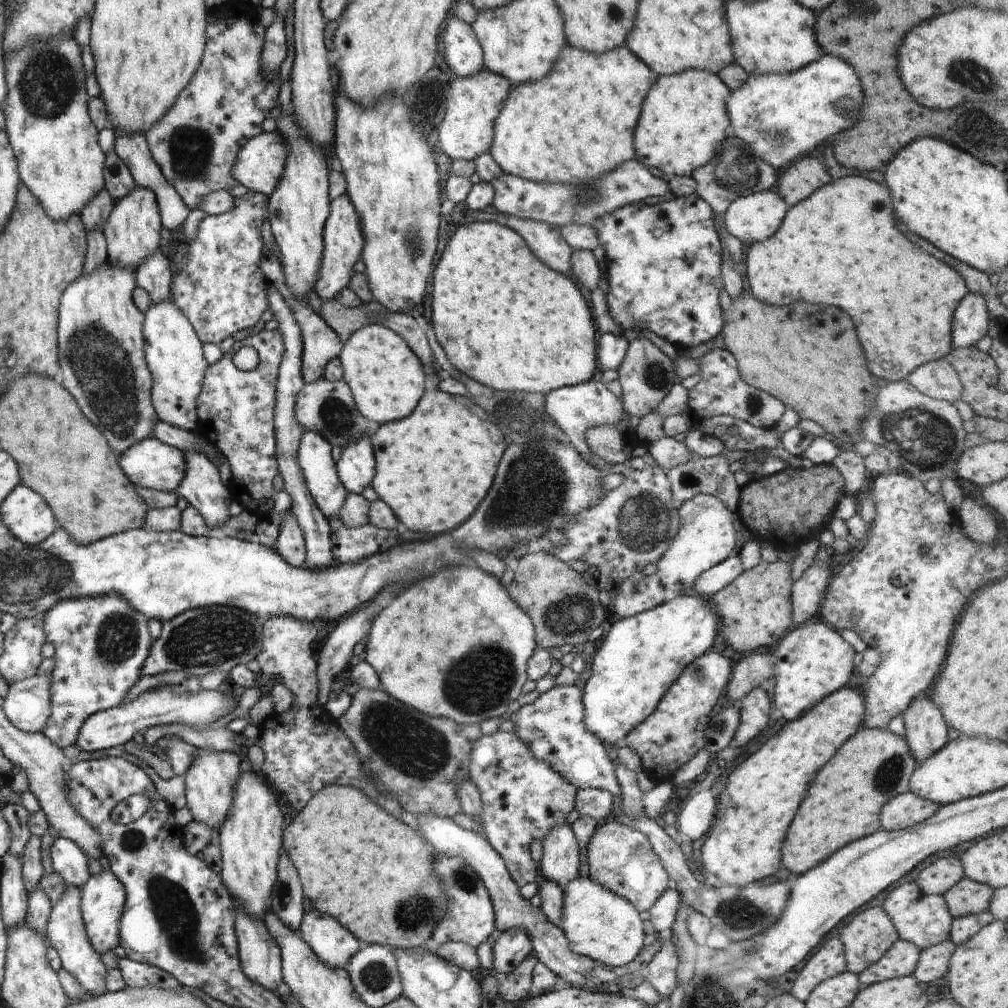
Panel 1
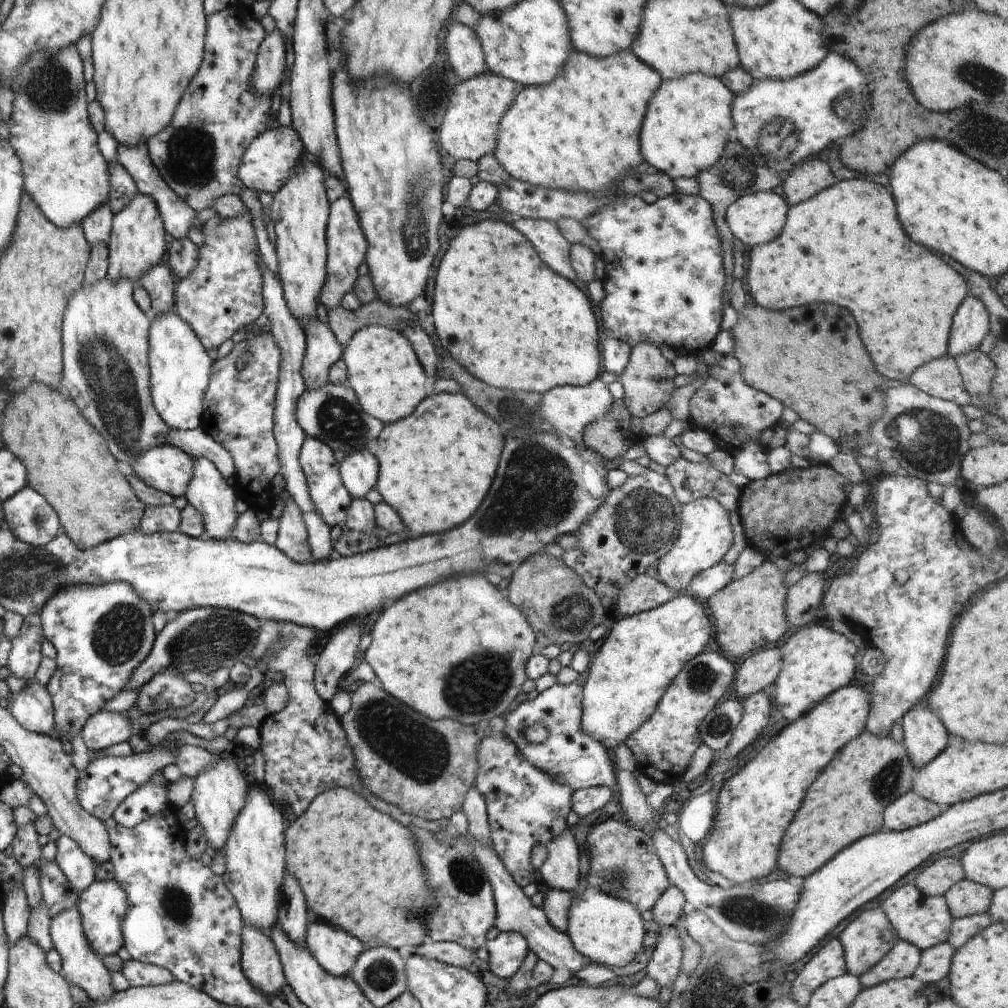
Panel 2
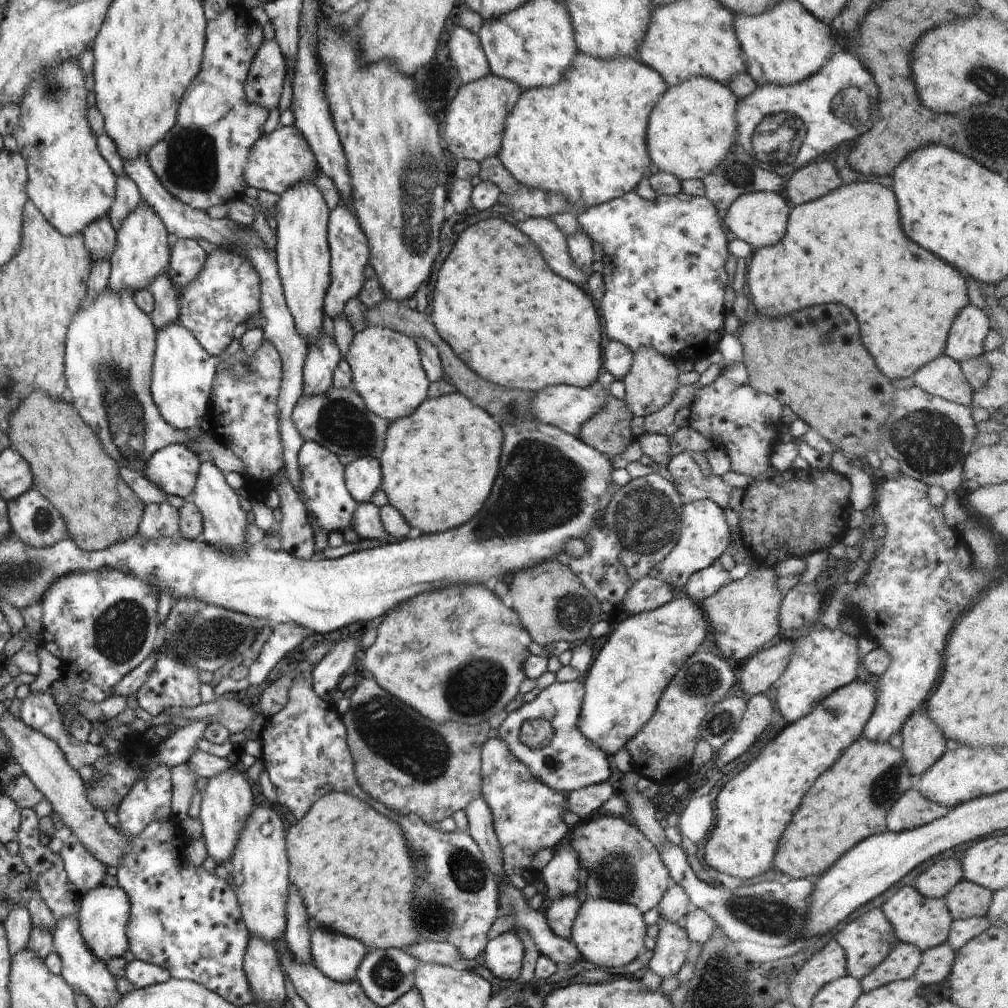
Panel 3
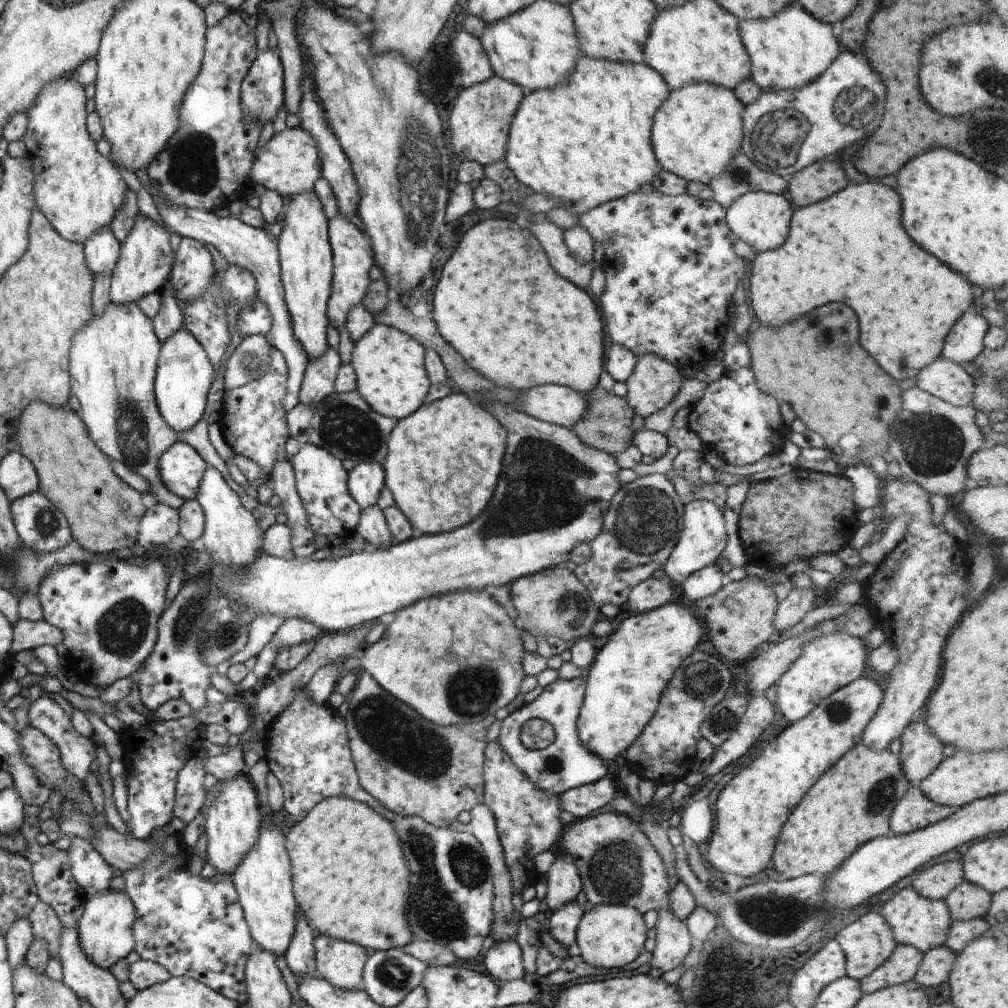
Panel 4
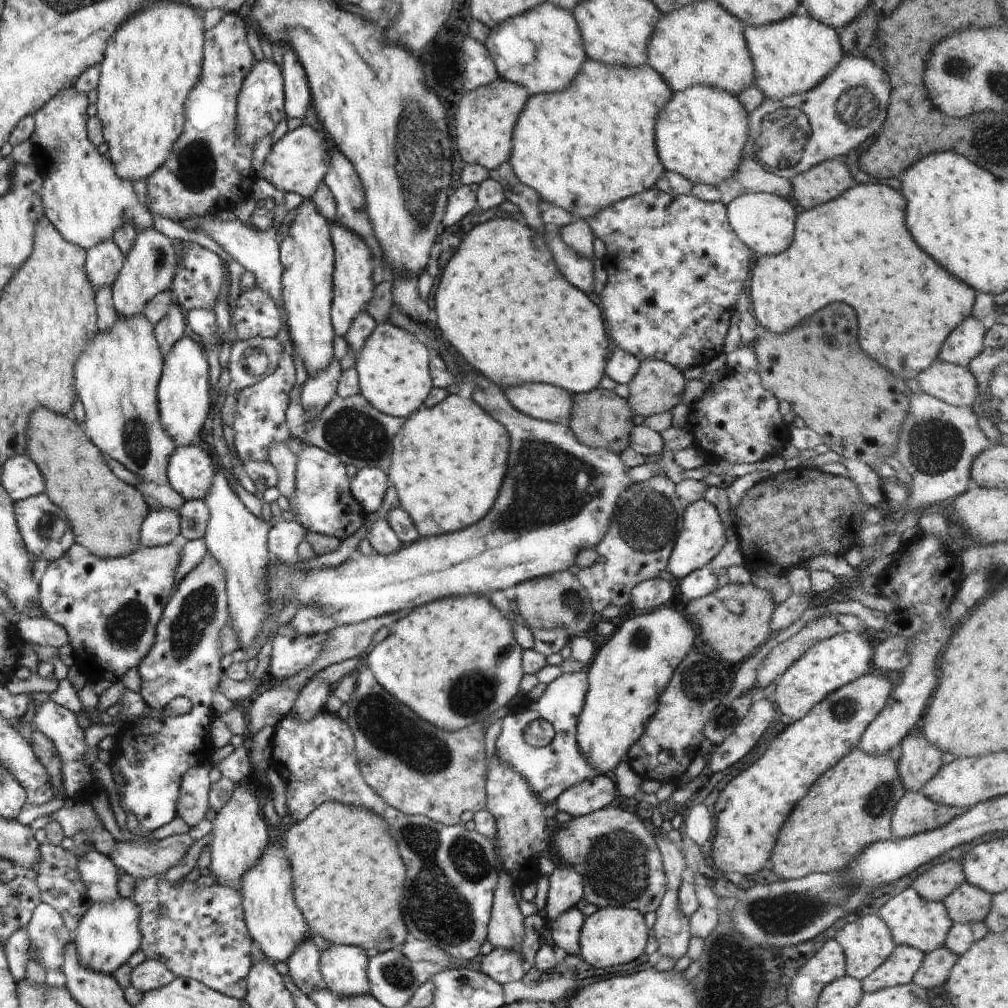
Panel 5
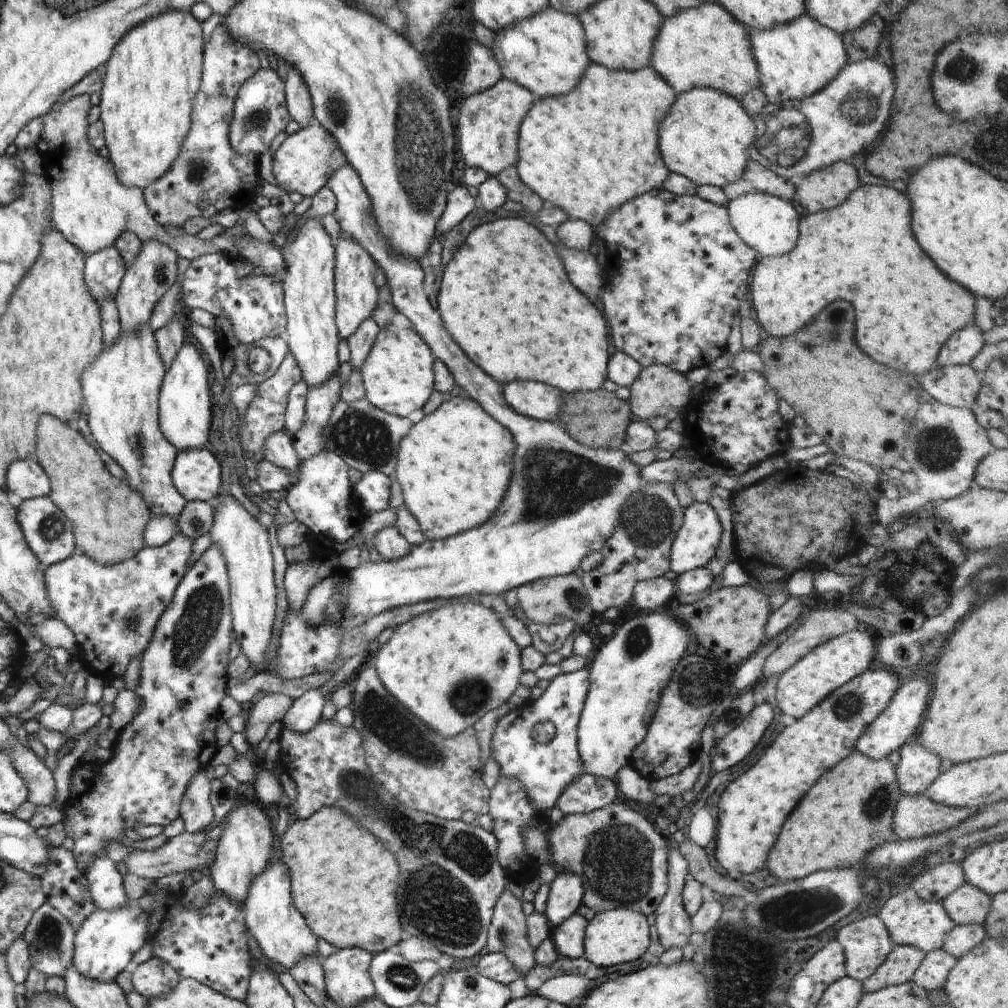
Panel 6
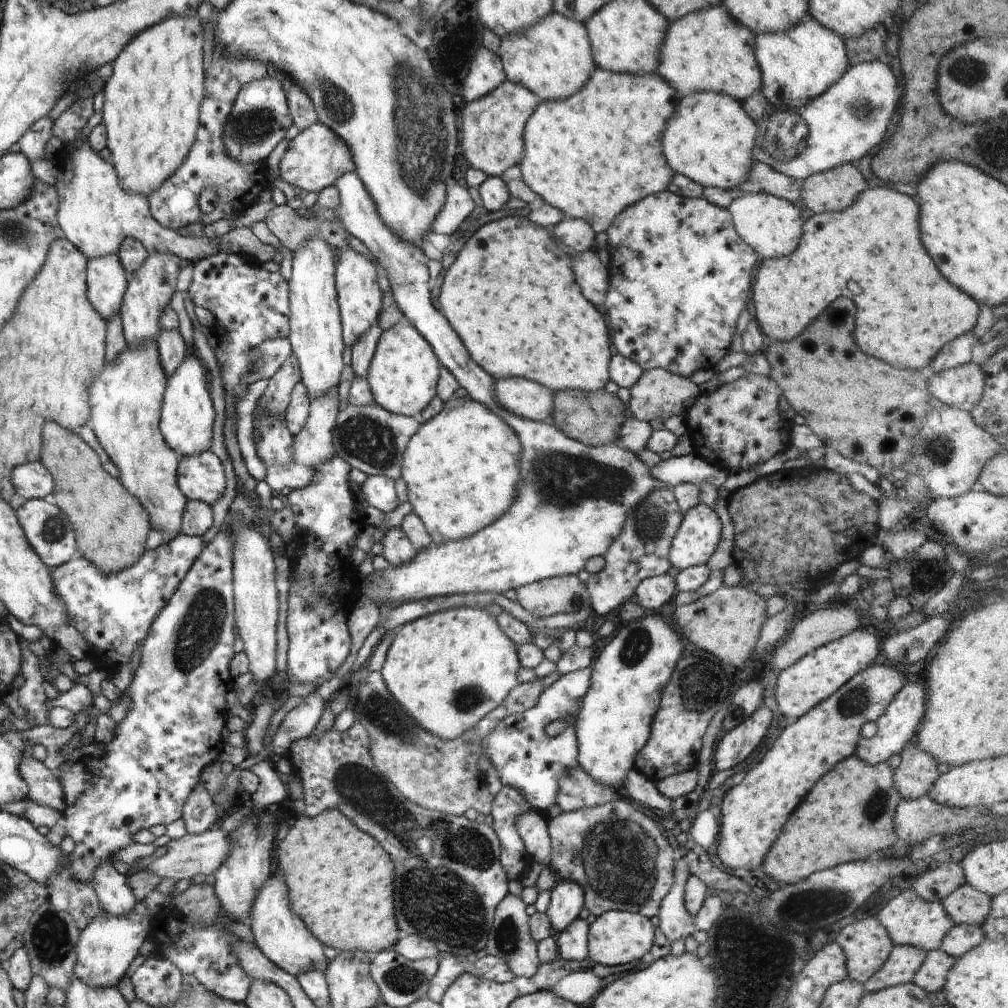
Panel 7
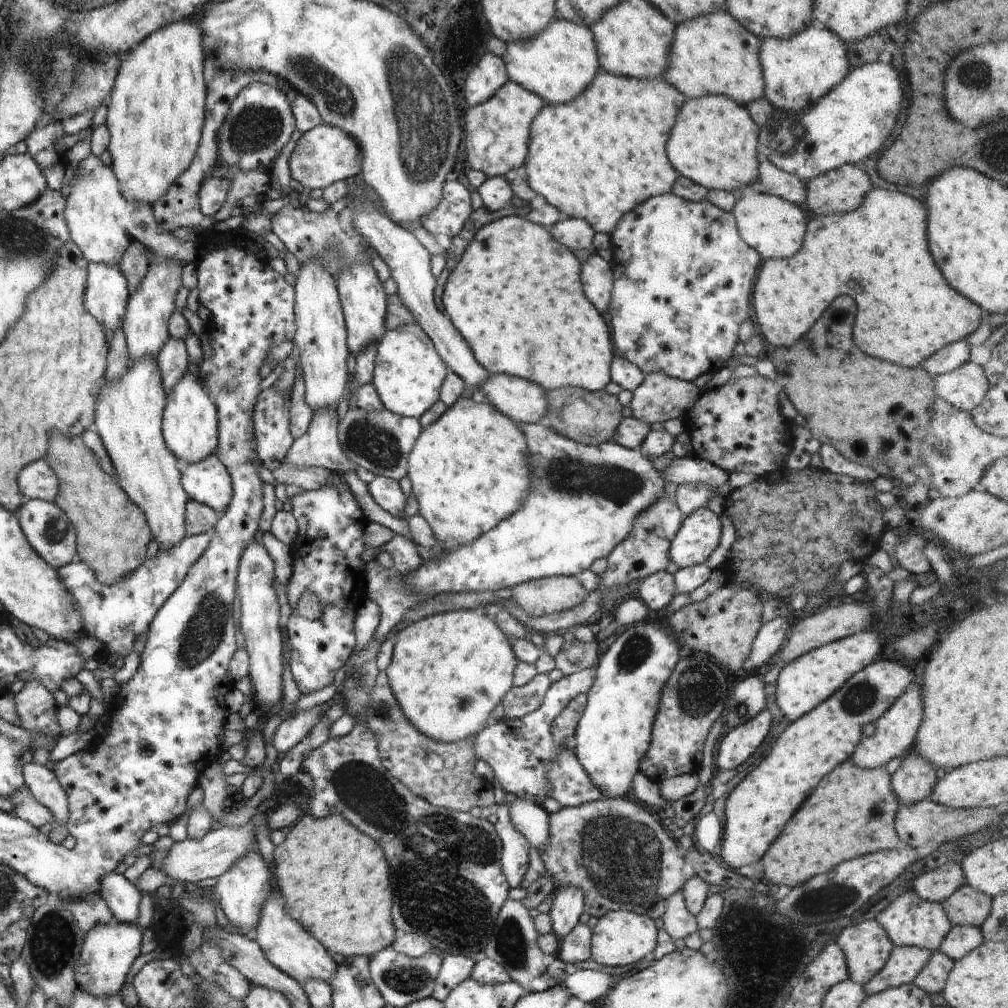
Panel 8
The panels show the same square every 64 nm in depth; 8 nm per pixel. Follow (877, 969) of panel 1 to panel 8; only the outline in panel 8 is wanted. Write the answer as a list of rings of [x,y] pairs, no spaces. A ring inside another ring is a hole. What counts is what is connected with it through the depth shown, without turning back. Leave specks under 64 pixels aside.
[[[893,946],[884,968],[869,982],[863,985],[866,995],[879,994],[891,987],[900,987],[913,983],[920,970],[930,959],[927,949],[908,946]]]

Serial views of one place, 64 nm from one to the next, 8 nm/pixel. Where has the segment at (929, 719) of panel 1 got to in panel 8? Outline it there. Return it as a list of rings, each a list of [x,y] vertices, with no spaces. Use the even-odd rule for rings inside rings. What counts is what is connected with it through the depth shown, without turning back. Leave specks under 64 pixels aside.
[[[911,749],[892,775],[891,788],[901,804],[916,804],[929,799],[937,784],[937,770],[922,754]]]

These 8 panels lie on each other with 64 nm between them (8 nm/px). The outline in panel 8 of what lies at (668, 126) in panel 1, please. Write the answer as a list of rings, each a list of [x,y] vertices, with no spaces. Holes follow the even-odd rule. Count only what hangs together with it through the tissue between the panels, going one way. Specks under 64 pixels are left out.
[[[706,94],[700,98],[685,98],[680,113],[668,134],[666,154],[678,175],[692,180],[707,190],[726,190],[737,195],[747,191],[747,186],[759,179],[758,155],[759,127],[752,121],[746,107],[736,104],[723,95]]]

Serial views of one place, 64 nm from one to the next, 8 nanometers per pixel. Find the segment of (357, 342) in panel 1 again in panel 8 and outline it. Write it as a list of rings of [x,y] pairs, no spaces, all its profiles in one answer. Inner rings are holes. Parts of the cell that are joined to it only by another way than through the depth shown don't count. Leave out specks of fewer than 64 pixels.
[[[404,324],[387,331],[377,343],[372,386],[385,410],[418,419],[439,400],[447,370],[424,330],[418,324]]]

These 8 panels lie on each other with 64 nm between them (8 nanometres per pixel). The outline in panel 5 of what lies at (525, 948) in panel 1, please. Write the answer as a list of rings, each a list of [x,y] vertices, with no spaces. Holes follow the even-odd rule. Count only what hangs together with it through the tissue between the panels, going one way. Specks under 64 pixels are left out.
[[[503,948],[493,949],[491,953],[484,955],[480,962],[480,971],[501,985],[523,980],[526,969],[520,955]]]

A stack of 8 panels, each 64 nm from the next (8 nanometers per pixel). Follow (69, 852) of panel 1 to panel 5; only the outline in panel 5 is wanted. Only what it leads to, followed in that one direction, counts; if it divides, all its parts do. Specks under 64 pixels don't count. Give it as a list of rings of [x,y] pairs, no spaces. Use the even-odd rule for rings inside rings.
[[[91,847],[77,863],[78,872],[92,903],[110,904],[122,898],[117,887],[117,866],[108,855],[103,855],[98,847]]]

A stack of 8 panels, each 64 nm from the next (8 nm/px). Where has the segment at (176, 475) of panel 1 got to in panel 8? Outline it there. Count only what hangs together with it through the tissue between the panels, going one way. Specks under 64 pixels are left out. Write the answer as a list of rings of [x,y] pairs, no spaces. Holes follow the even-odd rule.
[[[217,455],[181,465],[180,482],[189,500],[204,504],[220,515],[228,509],[232,480]]]

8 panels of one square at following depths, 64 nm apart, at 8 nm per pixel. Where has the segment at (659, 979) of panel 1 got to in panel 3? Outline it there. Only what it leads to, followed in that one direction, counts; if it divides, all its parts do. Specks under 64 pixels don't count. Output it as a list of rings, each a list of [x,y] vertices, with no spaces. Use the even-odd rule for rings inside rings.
[[[660,918],[658,925],[659,932],[649,967],[663,979],[676,975],[682,968],[692,941],[688,938],[683,922]]]

